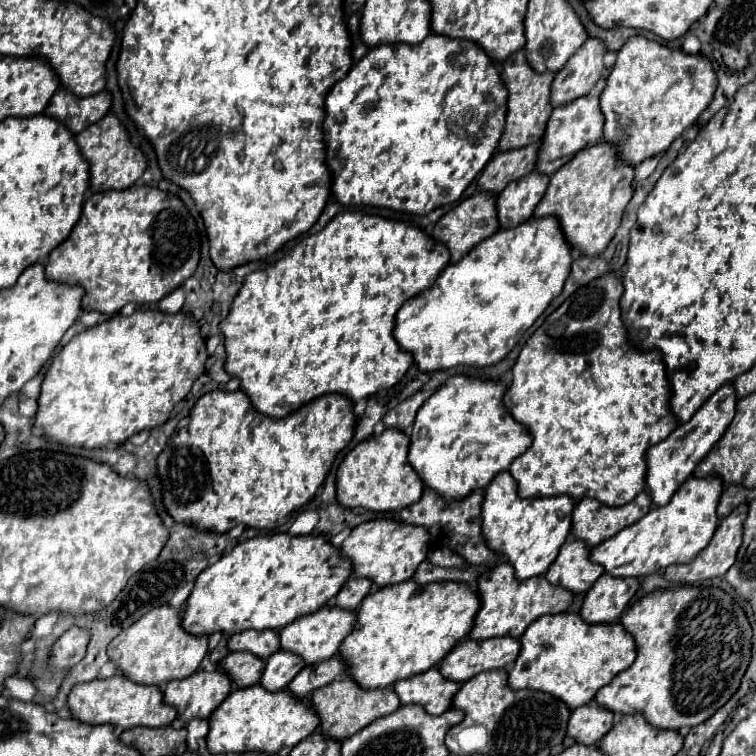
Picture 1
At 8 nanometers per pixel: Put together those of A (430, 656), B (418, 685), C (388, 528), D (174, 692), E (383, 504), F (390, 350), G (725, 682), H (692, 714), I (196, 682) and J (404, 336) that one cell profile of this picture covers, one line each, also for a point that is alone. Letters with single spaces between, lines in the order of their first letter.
A
B
C
D I
E
F
G H
J

